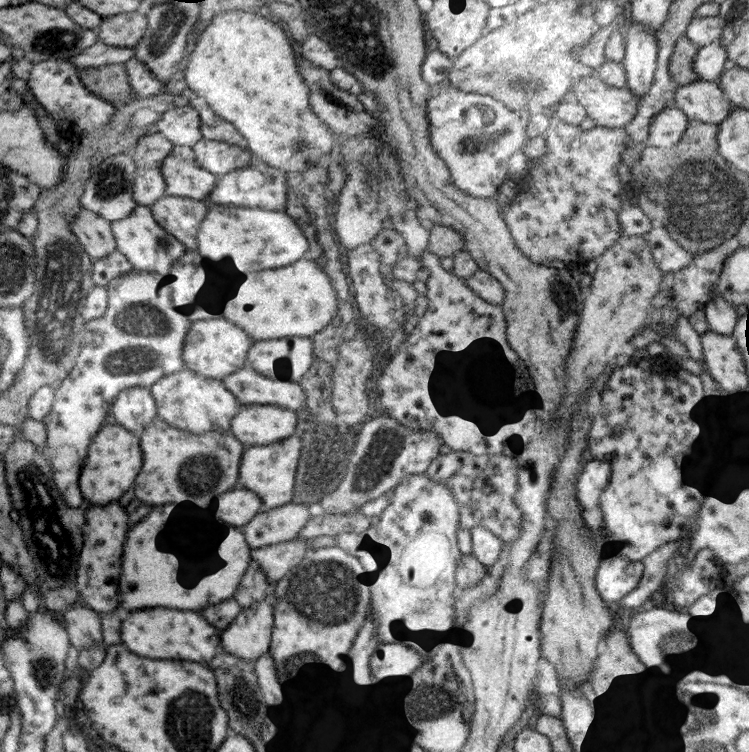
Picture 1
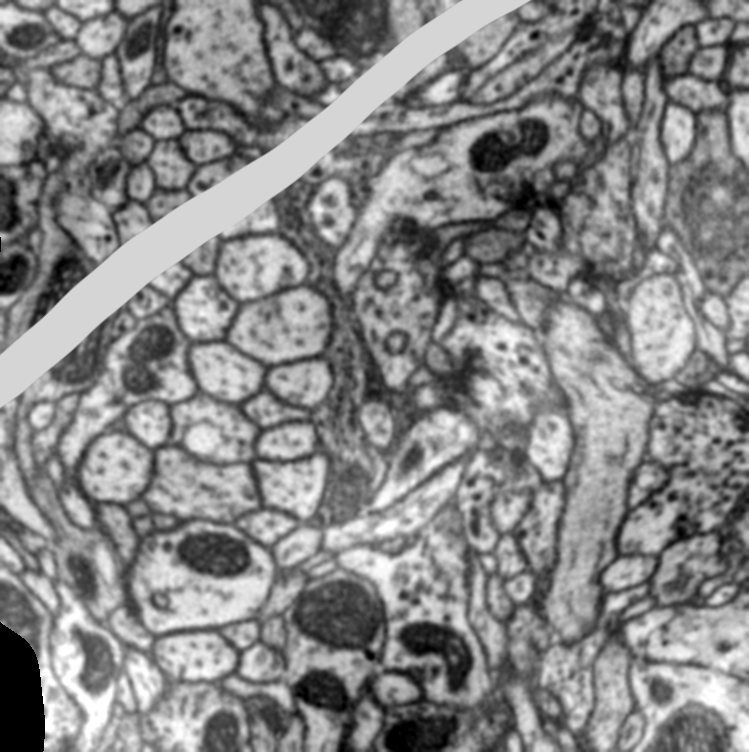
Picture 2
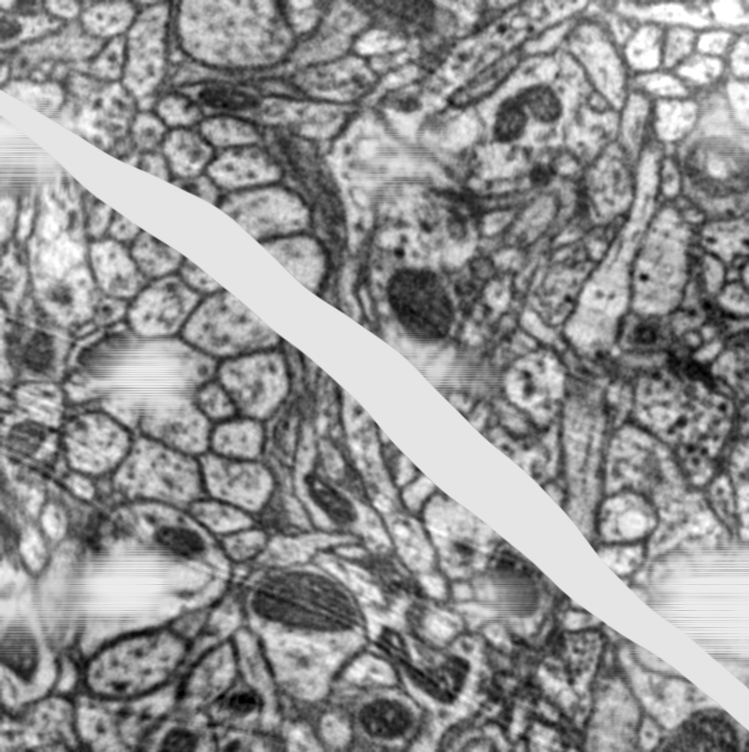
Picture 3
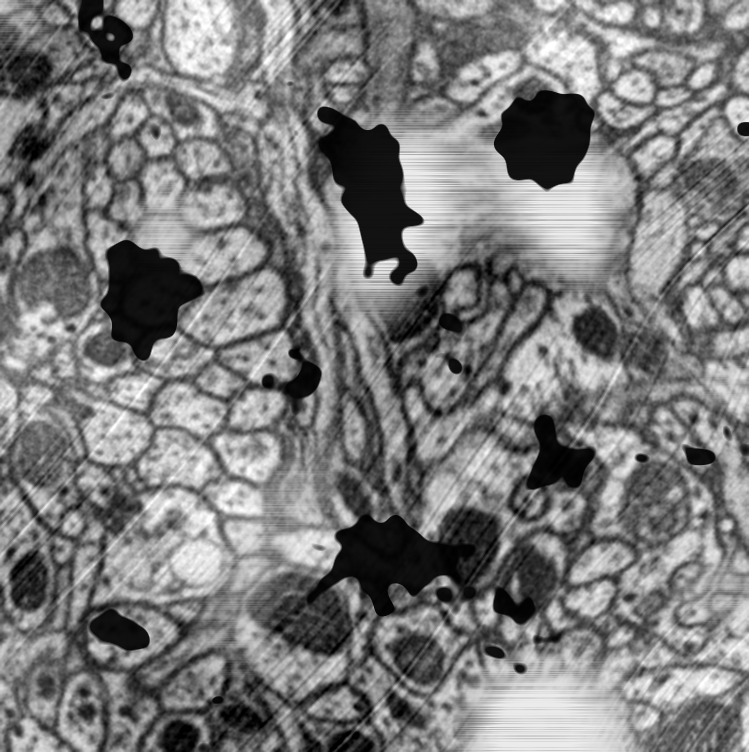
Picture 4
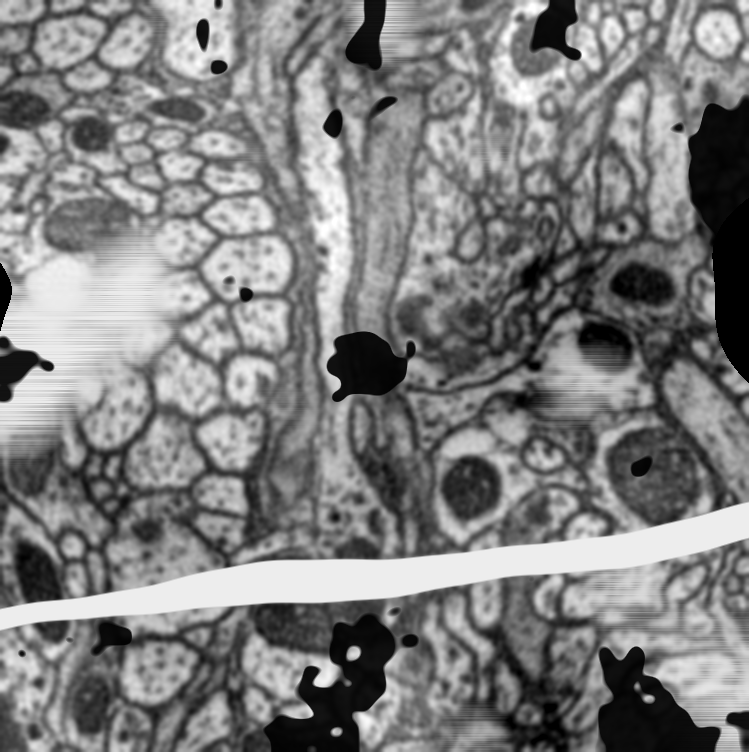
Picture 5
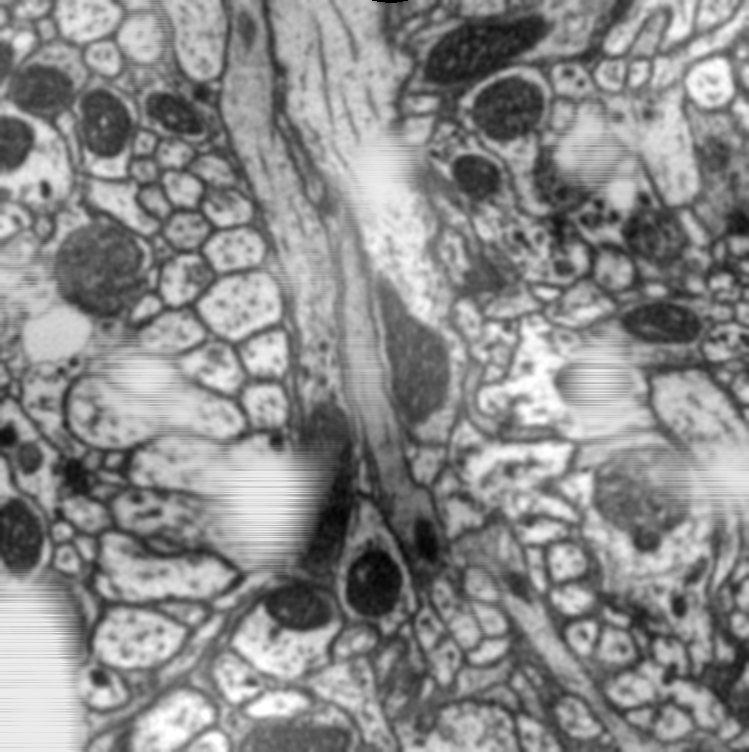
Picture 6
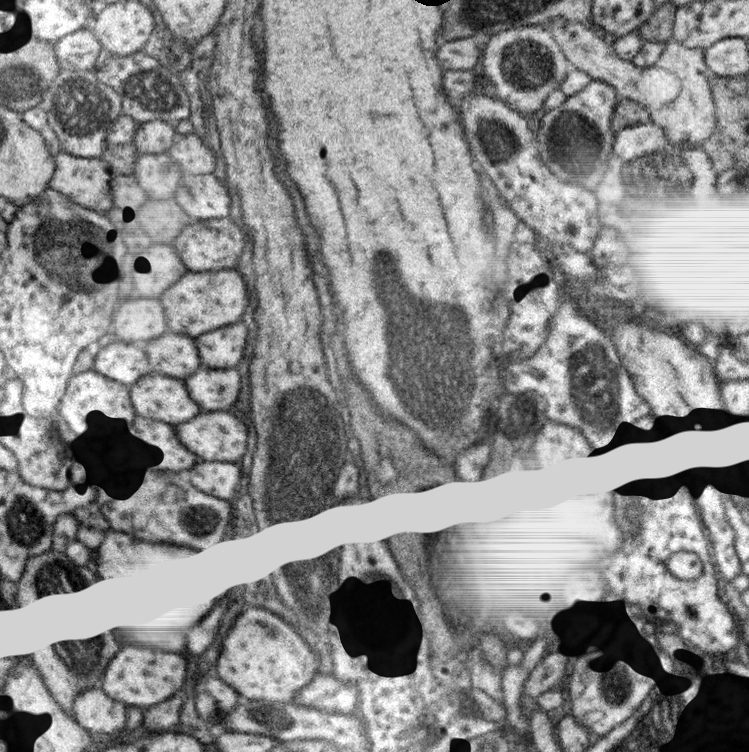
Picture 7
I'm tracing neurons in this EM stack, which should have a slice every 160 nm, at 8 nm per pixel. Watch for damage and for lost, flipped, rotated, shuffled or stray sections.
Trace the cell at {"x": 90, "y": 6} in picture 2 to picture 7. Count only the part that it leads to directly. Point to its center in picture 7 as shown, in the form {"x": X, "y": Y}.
{"x": 52, "y": 14}

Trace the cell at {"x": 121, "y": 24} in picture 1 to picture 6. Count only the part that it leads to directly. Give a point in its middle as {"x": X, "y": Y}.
{"x": 107, "y": 58}

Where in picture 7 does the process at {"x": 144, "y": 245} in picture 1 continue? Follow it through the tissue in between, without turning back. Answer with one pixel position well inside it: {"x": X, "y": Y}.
{"x": 88, "y": 182}

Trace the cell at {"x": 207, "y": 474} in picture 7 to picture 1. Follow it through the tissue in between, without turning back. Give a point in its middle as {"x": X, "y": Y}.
{"x": 239, "y": 508}

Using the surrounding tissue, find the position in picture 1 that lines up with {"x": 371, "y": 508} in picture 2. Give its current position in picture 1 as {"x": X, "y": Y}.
{"x": 344, "y": 492}

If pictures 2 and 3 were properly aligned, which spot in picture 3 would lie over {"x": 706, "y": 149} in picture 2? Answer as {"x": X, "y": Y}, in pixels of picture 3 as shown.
{"x": 707, "y": 130}

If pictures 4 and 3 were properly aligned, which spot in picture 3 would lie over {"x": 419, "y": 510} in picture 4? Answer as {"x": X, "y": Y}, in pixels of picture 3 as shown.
{"x": 412, "y": 527}

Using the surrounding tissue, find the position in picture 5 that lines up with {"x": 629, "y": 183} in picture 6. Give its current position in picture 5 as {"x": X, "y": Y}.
{"x": 635, "y": 121}

